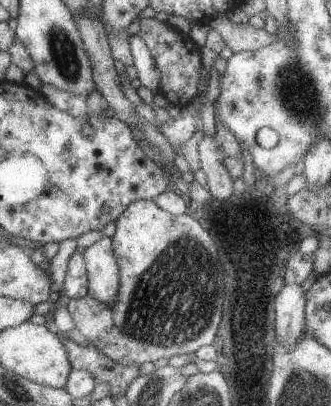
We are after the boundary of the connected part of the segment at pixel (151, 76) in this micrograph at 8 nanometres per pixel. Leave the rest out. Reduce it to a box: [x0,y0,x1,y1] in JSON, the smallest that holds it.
[130,34,160,94]

